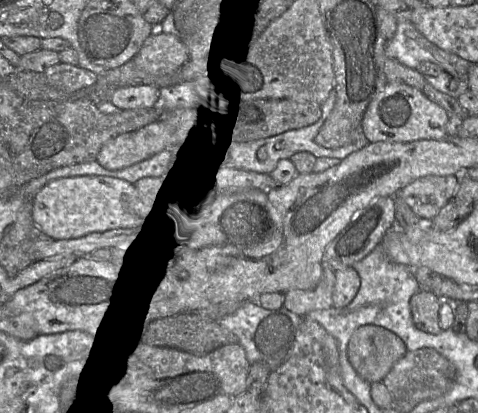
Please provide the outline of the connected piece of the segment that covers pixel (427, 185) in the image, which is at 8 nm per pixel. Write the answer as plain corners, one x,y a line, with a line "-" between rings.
426,176
411,182
396,195
425,222
430,222
453,198
461,176

